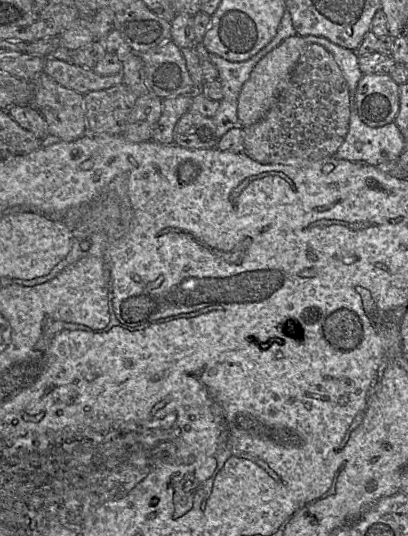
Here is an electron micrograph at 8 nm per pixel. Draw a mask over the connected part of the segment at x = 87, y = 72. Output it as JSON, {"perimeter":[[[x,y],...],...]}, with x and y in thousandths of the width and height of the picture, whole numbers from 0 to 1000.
{"perimeter":[[[115,106],[105,136],[132,147],[147,159],[184,168],[201,177],[225,170],[265,166],[301,155],[299,132],[289,138],[250,142],[228,129],[159,116],[130,106]]]}

